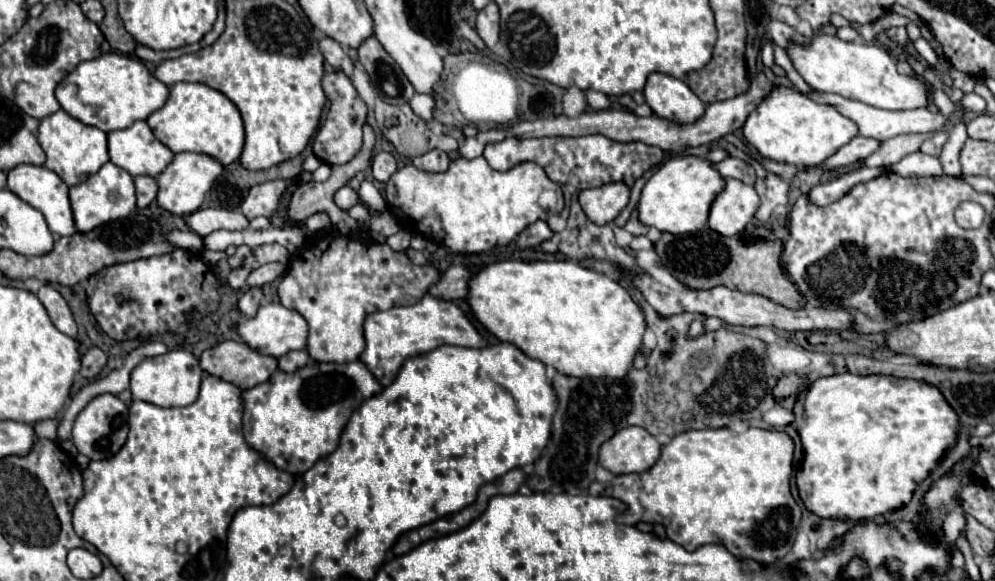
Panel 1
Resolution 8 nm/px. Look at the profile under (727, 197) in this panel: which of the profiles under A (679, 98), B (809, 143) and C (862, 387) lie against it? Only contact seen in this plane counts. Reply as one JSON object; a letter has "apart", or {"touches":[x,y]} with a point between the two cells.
{"A":"apart","B":"apart","C":"apart"}

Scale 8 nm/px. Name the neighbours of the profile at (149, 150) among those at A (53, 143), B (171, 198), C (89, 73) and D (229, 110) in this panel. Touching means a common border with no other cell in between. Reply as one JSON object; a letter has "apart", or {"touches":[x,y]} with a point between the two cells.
{"A":{"touches":[107,147]},"B":{"touches":[166,166]},"C":{"touches":[126,126]},"D":{"touches":[157,138]}}

